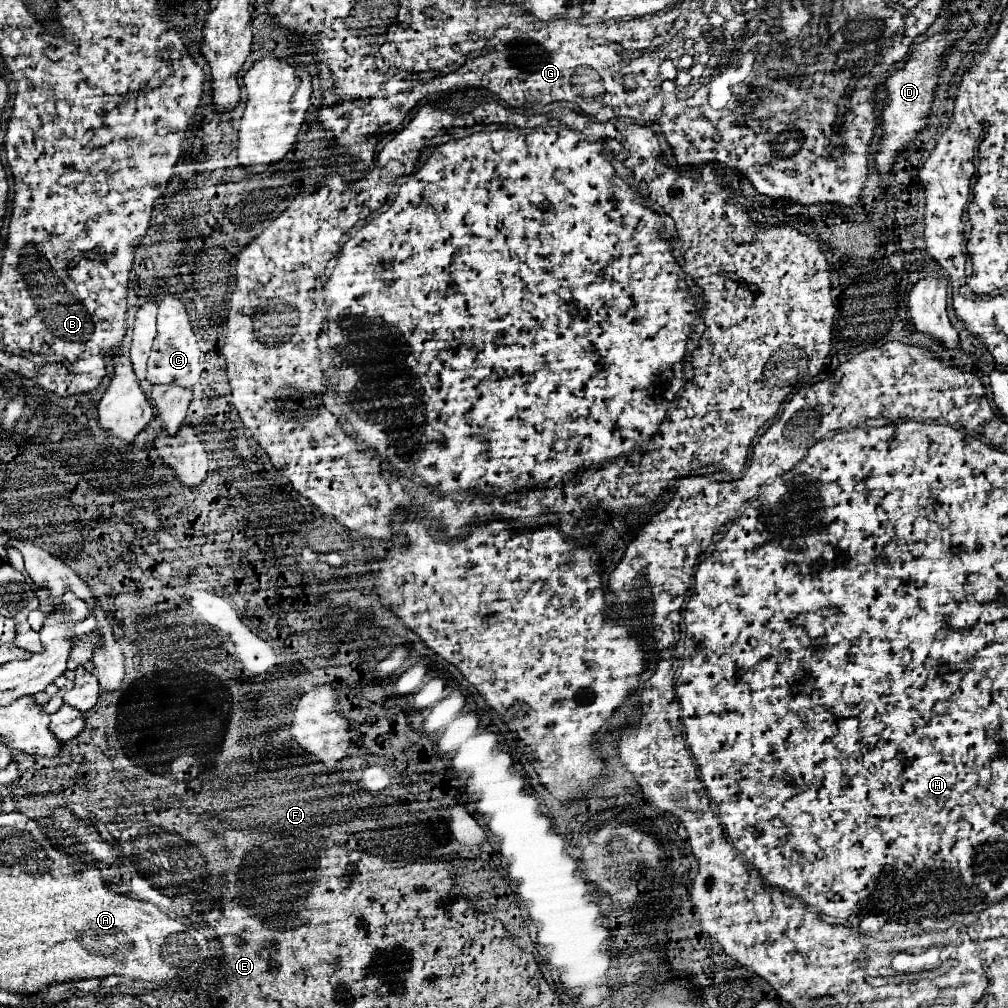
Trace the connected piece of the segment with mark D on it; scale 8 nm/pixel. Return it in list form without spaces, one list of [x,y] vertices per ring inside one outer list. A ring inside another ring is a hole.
[[[961,12],[957,18],[951,20],[949,30],[945,34],[937,34],[937,36],[921,42],[917,46],[917,50],[911,54],[911,58],[907,60],[907,64],[885,80],[889,96],[887,96],[887,104],[883,108],[883,142],[881,142],[881,148],[875,156],[877,170],[883,174],[883,182],[881,182],[883,188],[887,186],[887,172],[889,172],[889,166],[893,164],[893,160],[895,160],[895,154],[901,150],[901,146],[907,146],[909,142],[913,142],[915,134],[921,128],[925,128],[925,124],[927,124],[927,114],[929,114],[929,108],[931,108],[933,90],[937,86],[939,56],[945,54],[945,50],[949,46],[953,46],[955,40],[959,38],[959,34],[963,30],[971,28],[971,24],[973,24],[971,16],[967,12]]]

